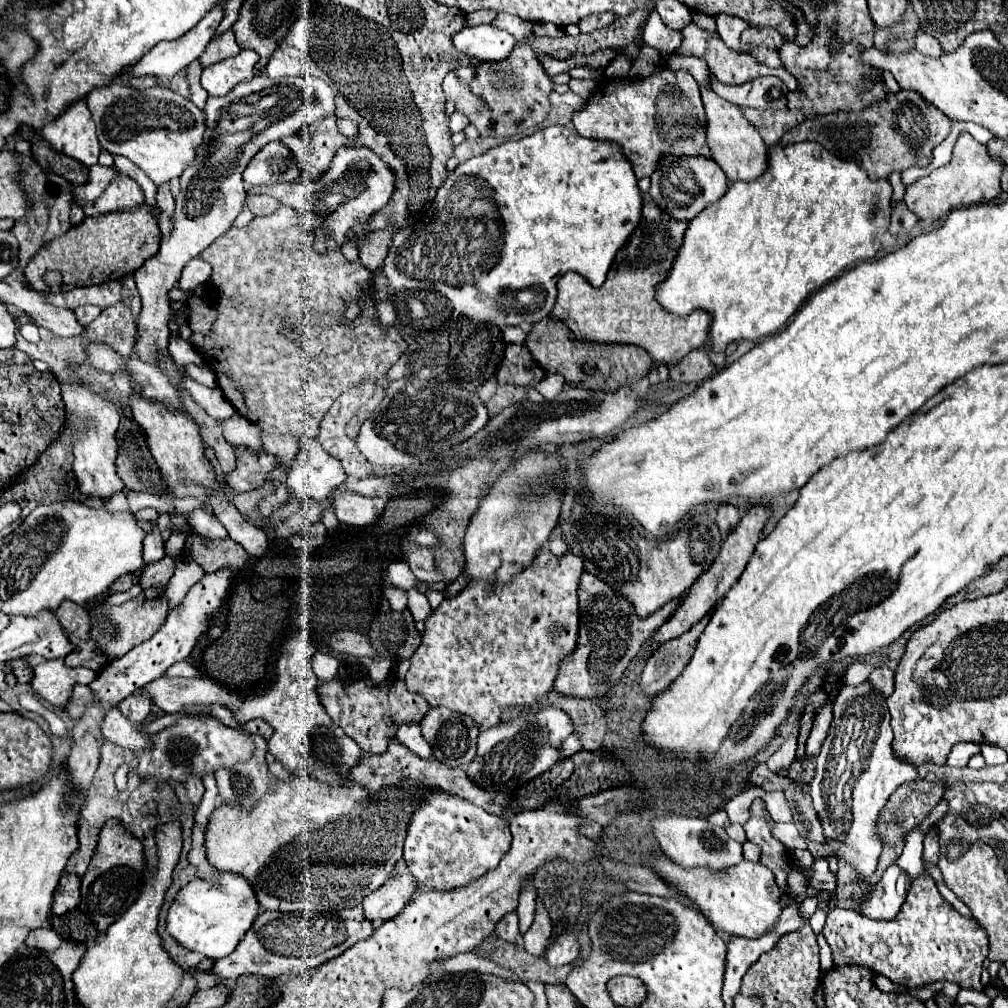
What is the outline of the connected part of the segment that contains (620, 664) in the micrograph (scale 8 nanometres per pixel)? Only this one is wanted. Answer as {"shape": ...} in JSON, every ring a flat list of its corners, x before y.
{"shape":[[584,570,580,578,578,588,580,598,580,632,578,632,578,646,564,664,560,664,558,678,554,680,554,690,562,694,572,694,580,698,596,698,606,692,622,678,628,662,638,654,642,644,674,614,674,610,680,606,682,598,672,600,672,604,664,604,660,612,654,612,652,616,636,616,632,612,632,604,624,600,614,588,608,588,608,584,600,582,598,576,592,576,588,570]]}

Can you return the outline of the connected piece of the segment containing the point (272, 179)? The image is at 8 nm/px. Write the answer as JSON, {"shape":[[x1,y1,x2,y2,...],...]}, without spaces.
{"shape":[[282,142,266,144,248,164,244,170,244,182,250,186,272,186,284,180,284,172,290,170,290,182,298,180,300,168,296,164,296,158]]}

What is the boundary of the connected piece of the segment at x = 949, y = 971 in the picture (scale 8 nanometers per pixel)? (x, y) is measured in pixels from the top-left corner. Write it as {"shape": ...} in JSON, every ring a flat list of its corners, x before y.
{"shape":[[924,874,916,882,912,882,908,898,896,920,876,922,876,920,858,916,854,910,834,906,826,916,826,924,824,924,822,932,826,936,826,942,832,948,834,966,868,966,870,970,890,978,894,984,902,984,906,988,920,988,920,986,926,986,936,980,950,980,950,982,958,982,962,988,982,990,980,972,982,972,982,964,988,956,988,934,974,918,964,918,962,914,958,914,942,898,942,894,936,888,936,882,928,874]]}

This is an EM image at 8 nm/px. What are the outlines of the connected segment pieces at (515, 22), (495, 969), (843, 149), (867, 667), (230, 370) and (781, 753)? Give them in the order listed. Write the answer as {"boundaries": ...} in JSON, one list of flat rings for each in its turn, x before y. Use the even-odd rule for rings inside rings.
{"boundaries":[[[498,14,492,24,496,28,502,28,502,30,510,32,518,42,524,42,526,38,532,36,532,22,522,20,518,16,512,16,512,14]],[[468,952,468,954,460,954,460,956,452,956,448,960,438,960,436,964,432,964,432,972,434,970,446,970,446,972,466,972,466,970,478,970,478,972,488,972,488,974,496,974,500,978,506,978,506,980,522,980,518,978,514,972,508,972,504,968,500,968,498,964,492,964,484,958,478,958,476,954]],[[900,90,896,94,888,92,886,100,880,104,868,106,864,112,838,112,838,114,828,114,828,116,816,116,806,120,802,126,792,128,780,138,780,144,792,144,792,142,804,142,804,140,816,140,824,144,834,156,842,160,854,160,858,162,872,180,888,178,892,172,902,172,910,166,928,166,932,162,932,150,944,142,944,138,950,134,952,120,944,116,936,106,926,102,918,92,914,90]],[[862,660,852,662,852,664,850,664,850,668,846,670,844,684,854,684,854,686,862,684,862,682,872,674,872,670,874,670,874,668,876,668,876,666,874,666,874,664,870,664,870,662,862,662]],[[282,206,272,216,254,218,246,228,232,226,200,254,200,258,212,266,210,288,216,296,212,306,218,316,208,336,192,334,188,342,206,358,228,402,232,402,240,416,260,428,262,446,280,458,282,468,288,468,288,462,296,460,300,436,316,438,320,420,350,384,380,380,402,352,406,352,406,342,400,332,392,326,382,328,376,316,376,300,366,294,370,290,372,272,360,262,344,258,332,240,332,230,326,230,326,238,326,252,314,252,314,228,304,226,294,208],[352,300,360,304,360,316,356,320,344,320,344,308,348,308]],[[796,720,794,732,784,740,784,744,766,760,766,766,776,772,782,768,788,768,796,756,796,744,798,744,798,730,800,730,800,720]]]}

